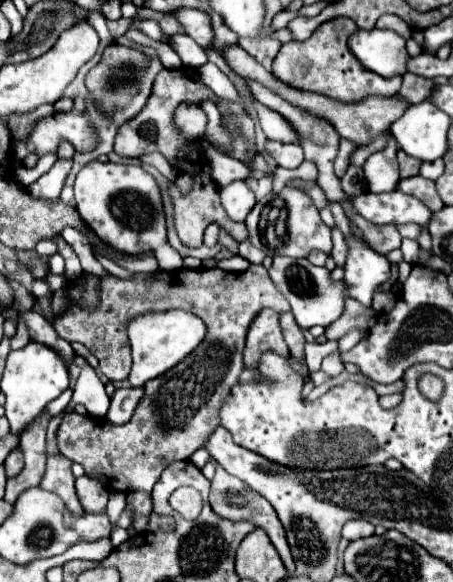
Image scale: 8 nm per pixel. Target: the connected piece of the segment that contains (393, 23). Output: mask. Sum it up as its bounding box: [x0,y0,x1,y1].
[375,16,411,40]

